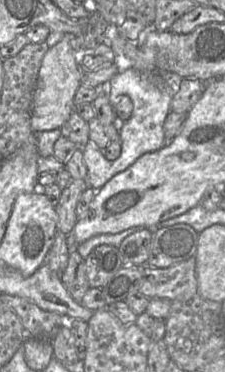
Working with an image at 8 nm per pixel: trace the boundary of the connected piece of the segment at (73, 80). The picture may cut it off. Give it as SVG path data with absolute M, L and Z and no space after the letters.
M65 34L62 39L46 52L39 70L33 95L31 127L34 133L60 129L75 110L74 96L80 87L80 55L71 47L70 40L76 37Z

